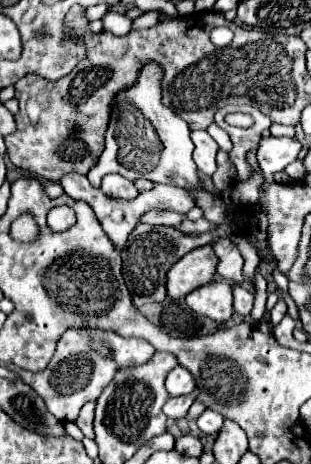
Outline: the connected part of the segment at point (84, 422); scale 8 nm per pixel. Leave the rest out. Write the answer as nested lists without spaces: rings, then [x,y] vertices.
[[[96,402],[84,404],[84,408],[80,410],[80,416],[78,416],[78,420],[76,420],[78,428],[80,428],[80,430],[84,432],[84,436],[88,436],[88,438],[94,438],[94,426],[92,426],[92,422],[94,422],[94,408],[96,408]]]

